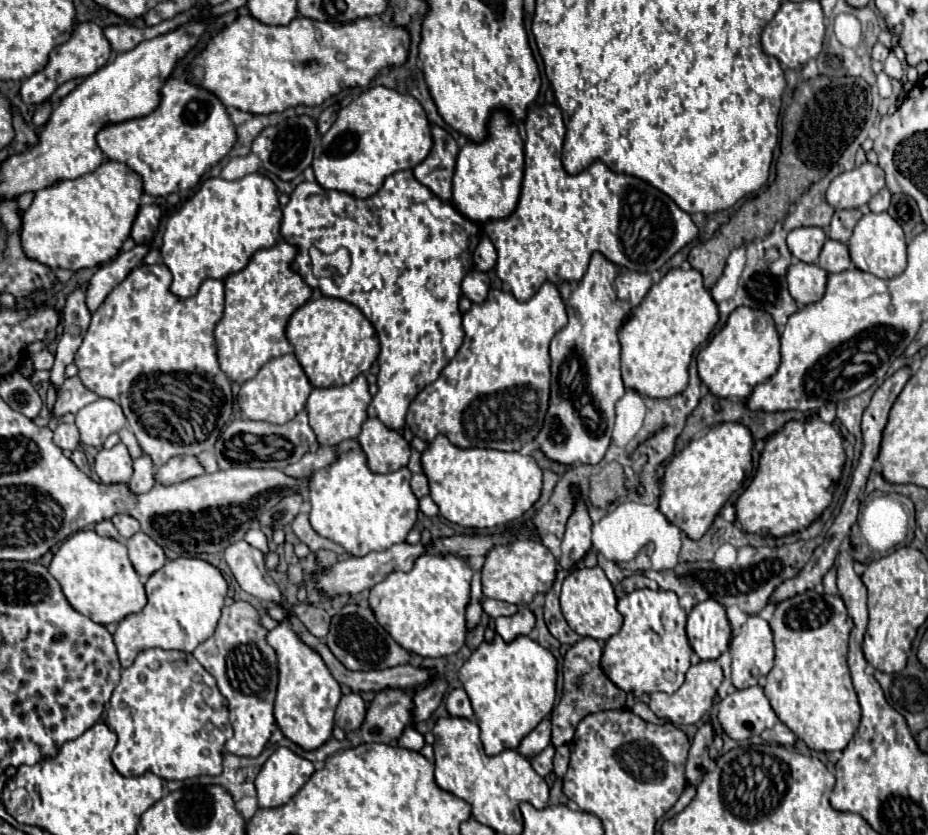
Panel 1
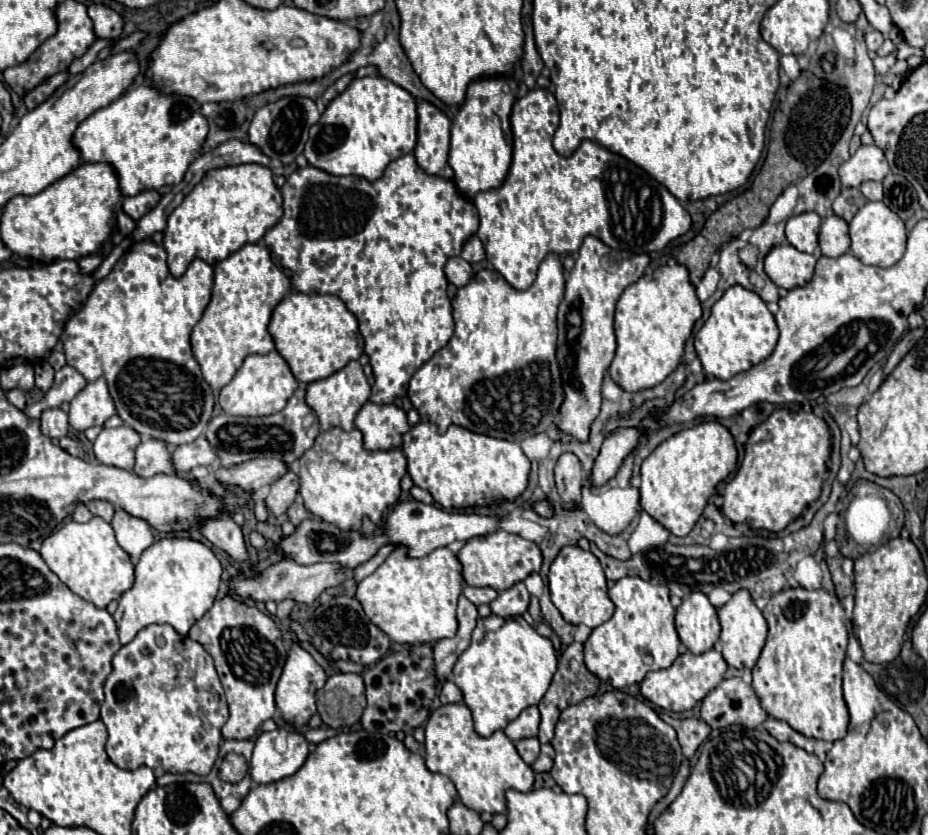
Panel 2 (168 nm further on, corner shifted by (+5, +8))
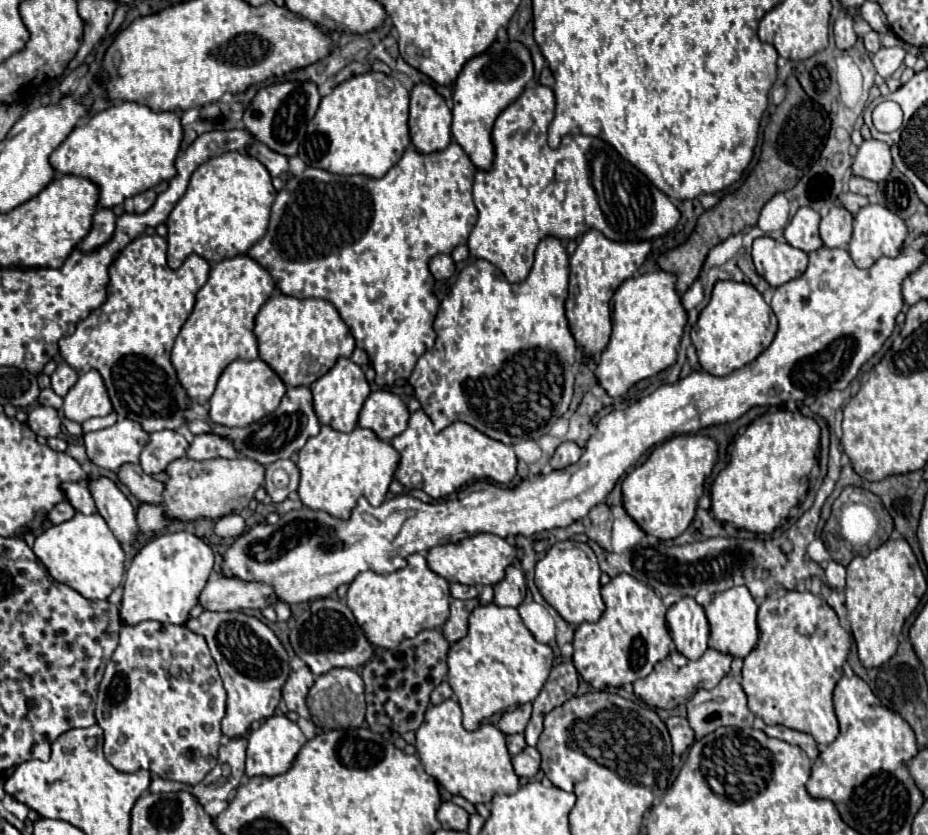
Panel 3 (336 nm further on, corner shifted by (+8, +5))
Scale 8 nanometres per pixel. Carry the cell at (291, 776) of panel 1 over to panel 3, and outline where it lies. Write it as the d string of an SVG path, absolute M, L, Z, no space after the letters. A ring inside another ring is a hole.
M270 716L258 730L250 732L248 736L248 752L246 752L246 776L278 776L286 774L302 746L306 744L306 736L298 728L296 722L288 720L286 716Z

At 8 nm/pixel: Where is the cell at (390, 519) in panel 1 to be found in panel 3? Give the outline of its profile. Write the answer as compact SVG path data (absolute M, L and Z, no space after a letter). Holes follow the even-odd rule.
M322 426L320 434L310 438L298 452L300 486L298 494L306 508L324 510L334 518L348 520L358 504L358 498L366 498L372 506L380 506L386 500L388 488L398 470L400 454L390 442L378 440L372 430L354 428L352 432L336 432L330 426Z

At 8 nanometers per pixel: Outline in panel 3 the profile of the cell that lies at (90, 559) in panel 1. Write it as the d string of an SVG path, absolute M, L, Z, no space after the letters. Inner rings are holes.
M76 514L70 522L44 530L32 550L54 580L68 584L88 600L106 600L122 584L126 572L124 550L100 514Z

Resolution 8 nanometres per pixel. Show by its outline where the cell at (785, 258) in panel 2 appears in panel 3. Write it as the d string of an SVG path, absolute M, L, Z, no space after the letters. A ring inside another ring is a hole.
M770 236L754 240L752 260L754 260L756 272L772 288L778 288L790 280L800 278L808 266L806 252L802 252L790 244L778 244Z

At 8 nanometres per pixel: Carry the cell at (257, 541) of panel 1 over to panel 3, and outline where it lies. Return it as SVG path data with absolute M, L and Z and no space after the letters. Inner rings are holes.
M160 430L158 434L150 434L150 442L140 454L140 466L146 474L156 476L164 472L170 462L182 458L186 446L188 442L180 432L174 434L172 430Z

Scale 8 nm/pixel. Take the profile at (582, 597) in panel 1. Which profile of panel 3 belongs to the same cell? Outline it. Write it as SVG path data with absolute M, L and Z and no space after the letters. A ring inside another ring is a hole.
M564 540L554 544L548 554L536 564L536 586L544 600L568 622L598 622L604 614L604 602L600 598L600 568L596 554L588 544Z

